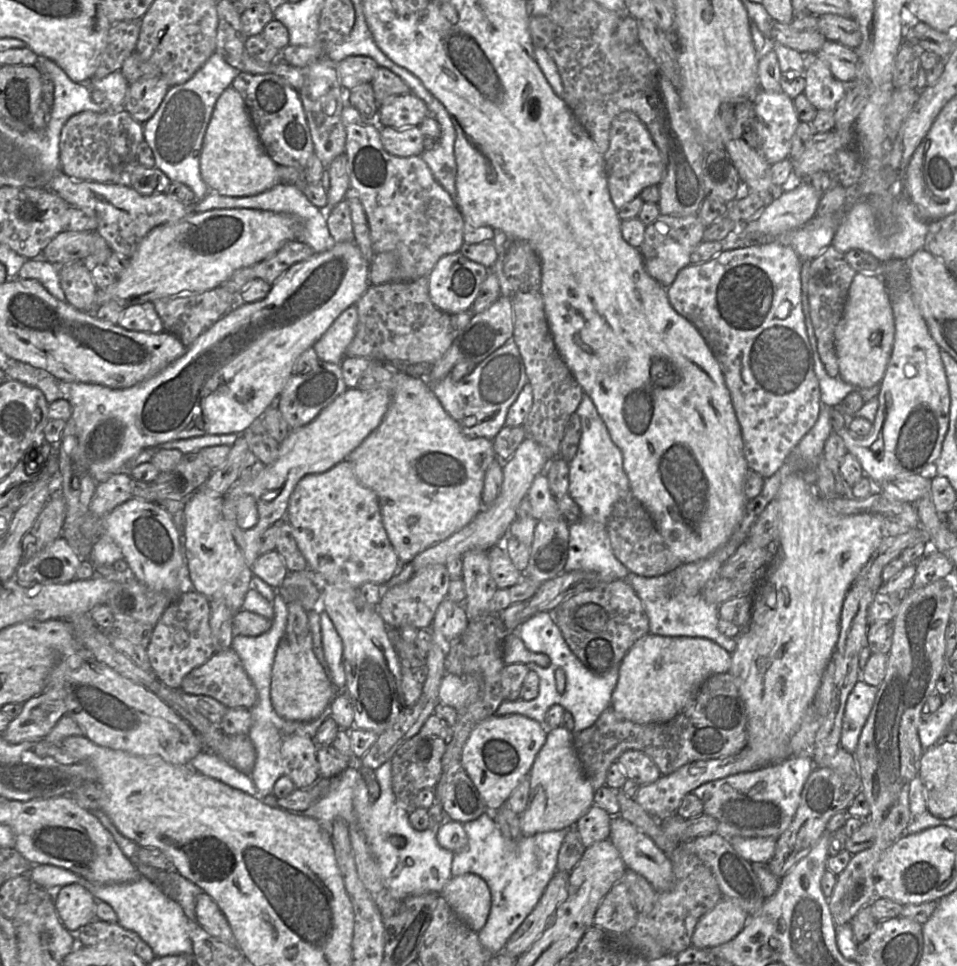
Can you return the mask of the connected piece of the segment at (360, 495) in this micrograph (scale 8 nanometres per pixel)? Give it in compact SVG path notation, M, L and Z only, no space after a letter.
M343 460L324 473L304 476L290 496L286 521L293 528L297 546L307 561L308 572L321 583L358 589L370 582L383 587L401 567L383 526L378 498L359 482L349 460Z

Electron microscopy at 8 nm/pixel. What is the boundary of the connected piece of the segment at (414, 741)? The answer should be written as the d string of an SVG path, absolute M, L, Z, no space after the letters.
M435 713L410 739L399 746L391 758L392 789L397 801L407 810L416 809L415 797L424 788L435 788L442 774L442 757L450 740L451 728Z

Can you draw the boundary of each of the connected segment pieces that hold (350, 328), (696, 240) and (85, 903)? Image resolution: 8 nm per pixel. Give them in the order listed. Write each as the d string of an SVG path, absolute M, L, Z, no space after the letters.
M355 304L337 317L313 346L321 362L341 364L346 349L355 336L357 321L358 312Z
M660 214L646 227L644 240L639 247L648 274L667 290L678 272L691 264L691 255L697 245L703 241L705 229L706 226L697 214L682 217Z
M69 884L55 890L55 908L63 926L76 933L96 919L96 898L80 884Z

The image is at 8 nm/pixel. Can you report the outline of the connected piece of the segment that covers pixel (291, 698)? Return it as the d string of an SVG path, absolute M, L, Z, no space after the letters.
M298 602L287 603L286 629L273 662L270 698L275 712L289 721L308 722L317 718L332 703L333 683L313 651L307 612Z

